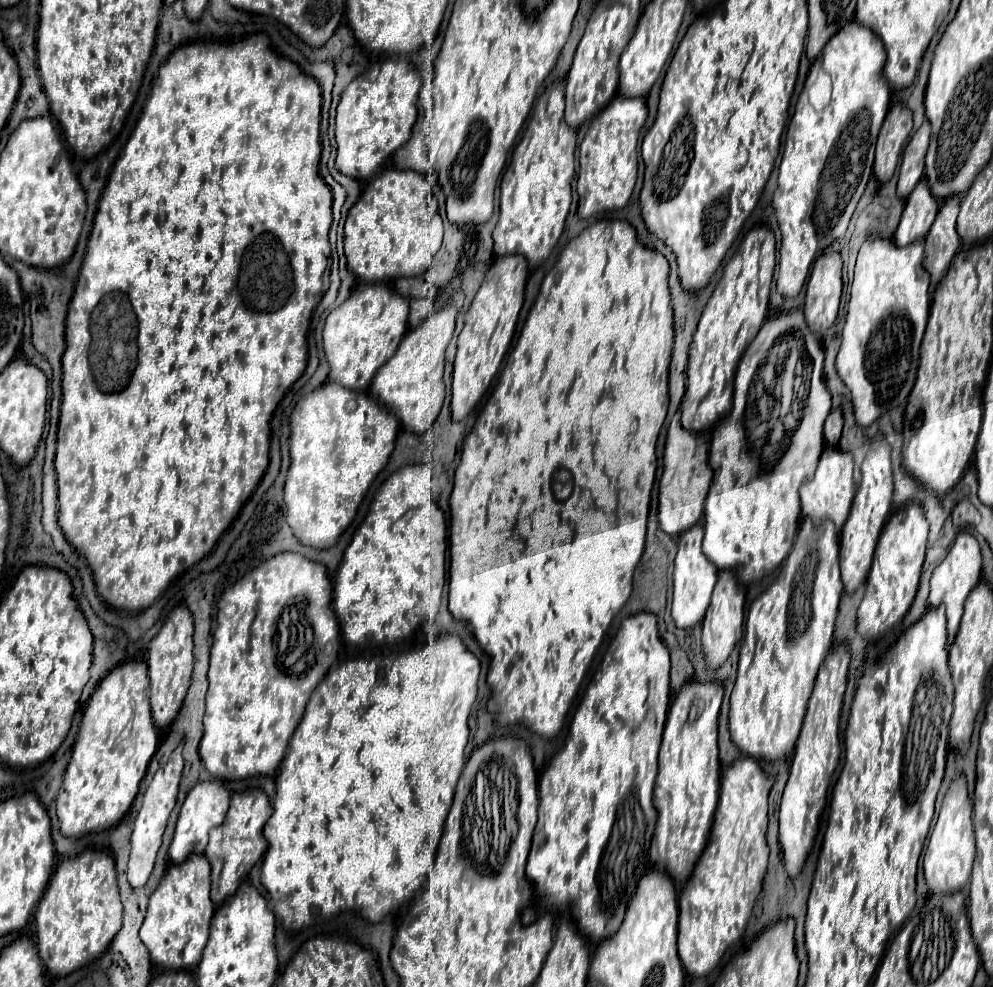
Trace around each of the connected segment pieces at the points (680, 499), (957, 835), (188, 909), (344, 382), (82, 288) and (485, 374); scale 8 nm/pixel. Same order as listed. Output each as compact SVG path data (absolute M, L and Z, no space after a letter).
M679 412L673 416L667 444L665 444L665 456L663 456L663 476L661 476L661 490L659 490L659 526L665 534L679 536L691 524L697 524L703 514L705 496L711 486L713 470L707 464L707 444L703 440L697 440L695 432L689 432L679 422Z
M963 776L955 778L945 800L941 806L939 820L931 832L925 856L923 856L923 870L927 886L933 894L951 894L965 888L965 884L971 878L971 868L975 860L975 832L973 832L973 820L971 820L973 804L969 800L967 782Z
M193 854L183 864L175 864L167 870L161 884L151 894L147 914L139 930L141 942L147 946L153 964L163 970L187 970L199 964L209 938L209 922L215 912L209 888L211 866L205 856Z
M359 284L351 292L349 300L345 304L341 304L339 308L335 308L327 316L327 322L323 328L323 348L325 348L327 362L329 362L329 380L333 380L349 390L367 392L375 372L397 352L397 346L407 332L407 314L409 314L407 298L399 296L389 286L385 286L385 284Z
M263 34L255 38L246 36L235 44L189 44L177 48L159 68L143 114L119 160L115 162L101 194L93 232L87 244L87 256L67 314L63 404L57 430L55 470L59 486L59 528L67 542L71 542L73 548L85 556L93 572L95 592L117 610L147 610L175 576L205 558L217 546L223 532L233 524L269 466L271 416L289 386L307 366L307 330L311 314L319 304L321 294L329 288L331 248L327 234L333 220L333 196L331 188L319 176L319 124L319 84L311 76L303 74L295 62L277 56L269 48Z
M523 256L497 258L465 314L465 326L457 338L457 356L453 370L451 416L455 422L463 420L475 408L475 404L487 392L495 374L501 368L525 298L527 272L523 270L527 270L527 262Z

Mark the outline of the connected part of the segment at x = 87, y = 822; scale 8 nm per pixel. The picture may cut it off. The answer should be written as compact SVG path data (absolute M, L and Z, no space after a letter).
M119 664L99 682L83 712L73 756L55 798L61 832L69 838L81 838L115 828L131 808L155 750L157 728L149 712L147 664Z

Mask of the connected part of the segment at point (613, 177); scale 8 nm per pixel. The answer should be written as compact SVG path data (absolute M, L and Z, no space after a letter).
M615 96L591 122L585 140L579 146L579 218L589 218L603 210L623 208L637 180L637 144L639 132L647 120L645 98Z

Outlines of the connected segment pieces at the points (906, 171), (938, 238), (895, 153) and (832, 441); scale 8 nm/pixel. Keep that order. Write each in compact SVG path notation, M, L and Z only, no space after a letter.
M925 120L923 126L913 134L909 140L905 152L903 152L903 162L901 162L901 172L899 172L899 182L897 182L897 196L907 198L915 184L921 180L923 170L925 170L925 152L929 146L931 138L931 124Z
M953 196L947 198L925 238L925 258L923 266L931 274L931 286L937 288L939 280L947 272L957 248L959 248L959 234L955 230L955 220L959 214L961 198Z
M895 104L889 110L889 114L883 122L883 128L879 132L879 140L877 140L873 172L875 172L875 178L879 180L879 184L889 182L891 176L895 174L899 156L905 148L911 128L913 128L911 110L905 104Z
M841 408L831 410L831 414L825 420L825 440L829 446L837 446L843 430L843 412Z

